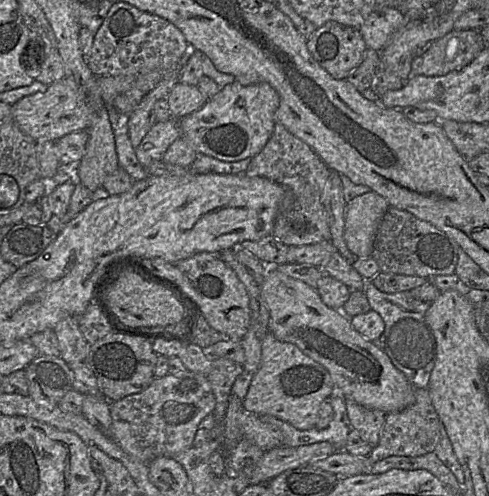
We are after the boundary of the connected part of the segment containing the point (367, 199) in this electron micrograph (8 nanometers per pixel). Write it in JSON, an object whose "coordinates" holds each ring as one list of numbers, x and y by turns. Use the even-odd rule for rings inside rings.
{"coordinates":[[372,191,347,202,344,240,356,258,371,257,379,225,389,207,385,198]]}

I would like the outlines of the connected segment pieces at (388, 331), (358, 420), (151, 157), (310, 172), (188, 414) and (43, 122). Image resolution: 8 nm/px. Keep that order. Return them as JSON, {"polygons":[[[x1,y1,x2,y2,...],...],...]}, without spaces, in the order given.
{"polygons":[[[369,281,365,284,363,292,371,310,377,312,385,323,384,332,380,337,385,354,416,389,428,387,439,350,439,342,425,317,430,302,414,298,410,290,393,294,384,293]],[[346,400,346,410,351,428,365,442,375,447,379,442,386,414,380,410,365,408,351,400]],[[179,119,155,122,135,148,135,155,142,167,146,169,153,161,162,161,166,150,180,136]],[[276,122,273,134,263,149,251,158,245,174,259,176,281,184,286,189,286,196,275,218,272,236,287,246,304,246,330,241,331,233,327,221,326,210,322,204,322,191,332,170,302,140,291,134,282,124]],[[187,370,181,377,168,374,162,378,154,378,150,386,141,393,110,403,110,439,127,455,144,464,160,456,174,459,174,456,193,446,199,424,213,413,215,406,215,396,206,375]],[[65,78,50,85,43,93,19,100,12,105,12,115,21,132,36,142,55,142,70,133,87,131,90,126,90,109,85,102,85,93,72,80]]]}

